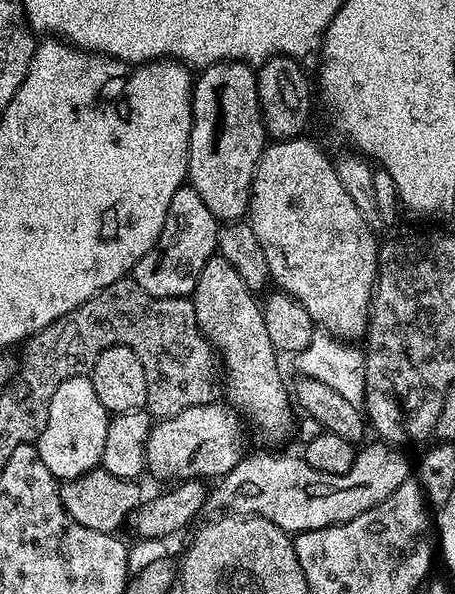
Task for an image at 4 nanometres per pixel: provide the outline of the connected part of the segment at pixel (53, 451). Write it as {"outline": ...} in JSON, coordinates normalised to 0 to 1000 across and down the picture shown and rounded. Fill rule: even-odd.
{"outline":[[[198,635],[147,636],[108,673],[108,707],[81,746],[99,788],[125,808],[174,805],[224,779],[240,694],[213,673]]]}

